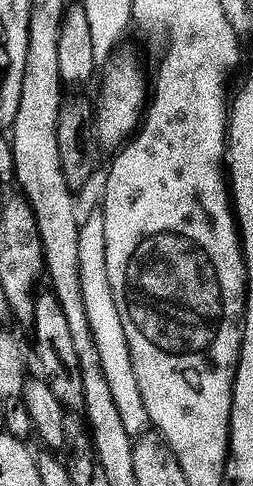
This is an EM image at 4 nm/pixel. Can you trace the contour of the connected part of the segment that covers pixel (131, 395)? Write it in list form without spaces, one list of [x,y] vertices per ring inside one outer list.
[[[96,211],[89,221],[85,220],[81,224],[78,259],[82,279],[82,299],[86,303],[86,319],[90,319],[90,331],[94,331],[94,343],[98,343],[98,356],[102,359],[102,371],[106,375],[106,383],[110,385],[114,403],[118,405],[118,415],[122,415],[122,423],[126,423],[126,431],[134,435],[143,434],[145,432],[143,429],[147,430],[150,422],[146,407],[142,403],[142,391],[138,391],[138,375],[134,375],[134,363],[126,339],[126,327],[122,327],[122,315],[118,315],[118,303],[114,303],[114,291],[110,291],[110,275],[106,275],[106,231],[103,212]]]

